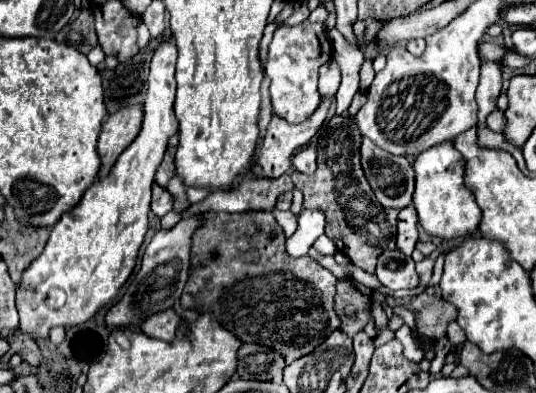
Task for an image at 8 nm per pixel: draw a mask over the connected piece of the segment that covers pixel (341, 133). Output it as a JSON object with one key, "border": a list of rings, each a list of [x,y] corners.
{"border":[[[333,115],[317,133],[317,171],[313,175],[291,171],[291,179],[293,185],[303,193],[303,207],[319,207],[325,213],[325,235],[333,239],[337,251],[347,255],[353,265],[373,273],[377,255],[387,249],[395,249],[395,225],[399,211],[385,209],[375,199],[361,167],[361,141],[363,135],[357,129],[355,117]]]}

